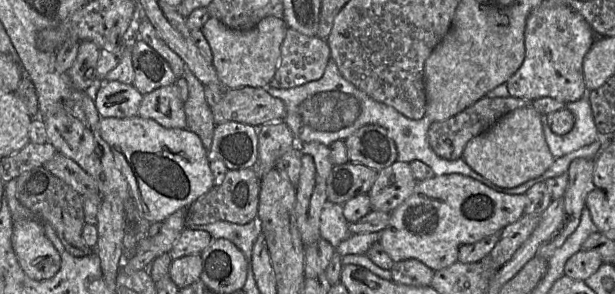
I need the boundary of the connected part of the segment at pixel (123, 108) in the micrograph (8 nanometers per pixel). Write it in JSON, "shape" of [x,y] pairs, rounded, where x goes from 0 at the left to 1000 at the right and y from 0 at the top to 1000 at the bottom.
{"shape":[[[164,272],[164,286],[153,340],[154,364],[164,401],[211,401],[224,388],[233,323],[215,286],[171,272]]]}

